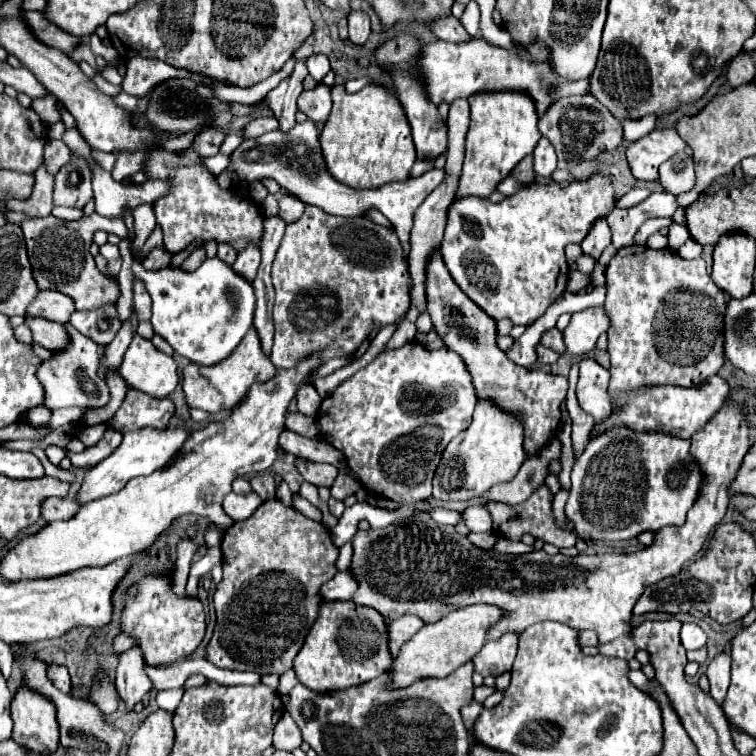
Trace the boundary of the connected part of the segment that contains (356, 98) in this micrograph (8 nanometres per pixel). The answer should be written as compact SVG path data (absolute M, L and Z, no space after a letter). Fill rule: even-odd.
M343 85L333 87L333 109L321 131L321 149L329 173L351 189L375 189L391 181L405 181L417 159L403 105L391 89L379 89L379 85L367 85L353 95L345 93Z

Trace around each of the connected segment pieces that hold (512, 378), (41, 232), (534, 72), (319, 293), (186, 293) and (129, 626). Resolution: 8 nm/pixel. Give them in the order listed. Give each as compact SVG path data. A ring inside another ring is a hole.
M435 253L435 255L437 257L431 257L431 265L427 265L427 289L425 289L427 311L431 315L433 327L435 327L437 335L445 341L445 345L463 357L463 361L465 361L465 365L473 377L477 397L491 397L507 413L513 413L513 415L519 413L519 417L523 417L523 421L525 421L525 451L529 455L535 455L557 433L559 417L561 417L561 403L565 401L567 387L569 387L567 377L551 375L551 373L545 373L541 369L525 369L525 367L519 367L513 361L509 361L507 355L495 343L495 335L497 335L495 319L491 319L473 301L469 301L469 297L455 285L455 281L451 281L451 275L447 273L447 267L443 265L443 259L439 257L439 253Z
M97 213L83 215L77 221L61 221L53 215L47 215L43 219L27 219L23 225L23 237L27 245L27 255L31 257L31 267L35 273L35 283L39 289L51 289L59 291L73 299L75 309L97 309L105 303L115 303L119 297L119 285L111 279L107 279L93 261L93 255L89 253L89 243L83 243L81 235L93 235L97 230L114 233L120 239L128 236L128 230L121 219L107 219Z
M483 37L463 41L463 43L447 43L435 41L423 47L419 59L423 73L427 77L427 91L435 105L441 101L453 99L467 99L477 93L491 93L491 91L521 91L527 93L537 109L537 115L543 117L547 109L557 101L553 89L559 83L557 73L551 69L549 49L543 43L535 45L519 45L515 43L513 49L503 49L497 45L487 43Z
M313 205L305 207L301 219L287 225L271 267L271 277L275 287L275 337L271 349L273 365L295 365L299 359L311 353L321 353L325 361L351 355L369 337L373 327L381 329L395 323L397 319L405 317L411 307L407 263L395 231L381 227L367 217L333 217Z
M217 257L203 261L193 273L171 267L145 271L143 265L135 261L133 275L145 283L151 295L151 325L155 333L161 335L175 353L197 365L215 365L225 359L253 325L253 285Z
M147 577L137 589L127 593L127 607L123 613L121 629L125 635L137 639L147 665L169 665L189 657L205 635L205 613L199 599L177 597L171 591L171 577Z

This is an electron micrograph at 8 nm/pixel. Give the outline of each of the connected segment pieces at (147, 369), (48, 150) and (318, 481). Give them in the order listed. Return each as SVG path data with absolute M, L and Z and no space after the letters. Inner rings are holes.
M139 335L133 337L119 373L131 387L151 397L167 397L179 383L179 373L173 357L155 349L149 339Z
M49 139L44 148L44 162L47 165L47 171L55 175L67 161L69 161L69 149L65 147L63 141L59 139Z
M295 459L295 467L297 471L303 475L303 479L307 483L313 485L323 485L323 487L331 487L333 479L337 477L337 467L333 465L323 465L323 463L307 463L301 459Z

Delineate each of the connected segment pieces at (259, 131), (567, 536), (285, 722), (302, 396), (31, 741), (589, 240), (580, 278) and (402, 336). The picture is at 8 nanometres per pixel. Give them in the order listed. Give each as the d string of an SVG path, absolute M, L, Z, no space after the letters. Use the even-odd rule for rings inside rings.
M257 117L253 119L247 127L245 127L245 137L259 137L267 131L275 131L279 129L279 121L275 117Z
M541 485L525 503L519 503L513 507L503 505L503 503L489 503L487 511L493 517L493 529L501 537L507 537L511 541L519 541L523 533L531 533L535 539L543 539L545 543L551 543L555 547L573 547L577 541L577 535L571 531L563 531L555 525L553 513L551 513L551 501L553 501L553 497L551 497L549 489L545 485Z
M286 711L283 712L277 727L275 727L273 745L275 745L275 749L287 749L287 751L301 745L301 733L299 733L293 718Z
M305 384L297 390L297 409L304 415L315 415L318 413L322 398L313 385Z
M21 687L11 701L13 741L31 753L53 753L59 747L55 707L27 687Z
M601 219L601 221L595 221L593 229L581 243L581 249L583 249L583 253L591 255L593 259L599 259L601 253L605 251L605 247L609 247L609 245L611 245L611 233L607 227L607 221Z
M573 271L569 274L569 283L567 283L567 291L573 291L573 293L579 293L581 289L585 289L589 282L589 276L586 276L580 272Z
M405 319L405 321L399 325L399 329L393 333L393 337L387 341L387 349L395 349L395 347L401 347L401 345L413 341L413 339L415 339L415 333L417 333L415 325L413 325L409 319Z

